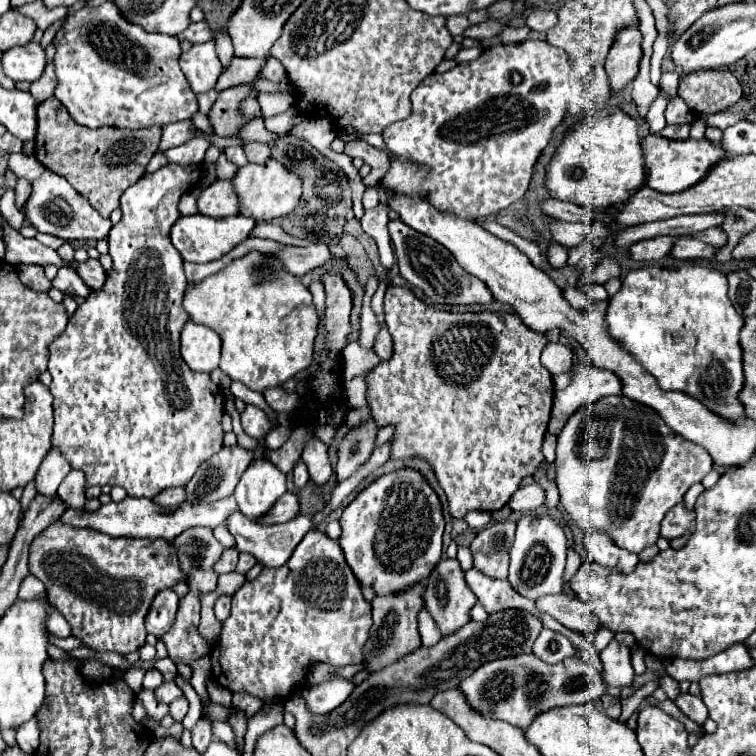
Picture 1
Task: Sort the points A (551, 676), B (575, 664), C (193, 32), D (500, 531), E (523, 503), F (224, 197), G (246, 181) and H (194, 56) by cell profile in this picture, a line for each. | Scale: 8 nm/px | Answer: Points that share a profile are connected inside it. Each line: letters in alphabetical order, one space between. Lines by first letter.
A B
C
D
E
F
G
H

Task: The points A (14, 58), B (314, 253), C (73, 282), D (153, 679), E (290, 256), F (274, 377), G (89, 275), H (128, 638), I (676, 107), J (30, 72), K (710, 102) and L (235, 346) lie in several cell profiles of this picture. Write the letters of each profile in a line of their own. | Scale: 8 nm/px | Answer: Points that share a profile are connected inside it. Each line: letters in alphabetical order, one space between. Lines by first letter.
A J
B E
C
D
F L
G
H
I
K

